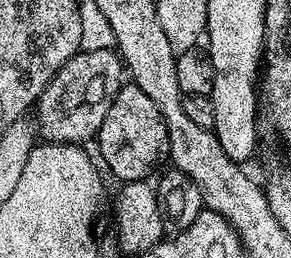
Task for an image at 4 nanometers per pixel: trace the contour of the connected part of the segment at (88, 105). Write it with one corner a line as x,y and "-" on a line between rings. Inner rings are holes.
115,49
76,52
57,70
34,105
39,139
49,144
77,146
87,145
87,140
95,141
125,76
123,61

